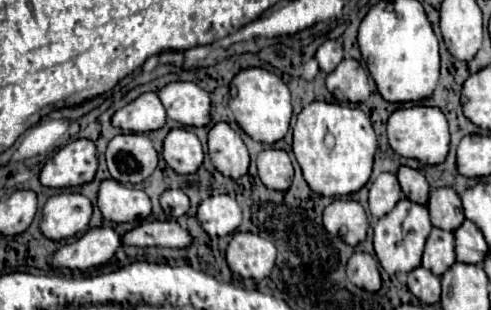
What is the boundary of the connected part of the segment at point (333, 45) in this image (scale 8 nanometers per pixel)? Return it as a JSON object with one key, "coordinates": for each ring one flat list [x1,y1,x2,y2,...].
{"coordinates":[[325,40,315,54,319,68,323,72,335,70,335,66,343,60,343,56,345,56,345,52,343,52,343,44,339,40]]}

